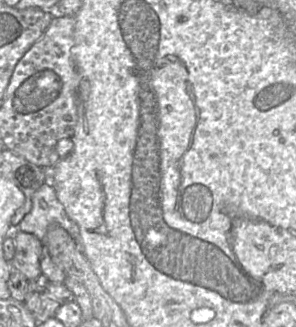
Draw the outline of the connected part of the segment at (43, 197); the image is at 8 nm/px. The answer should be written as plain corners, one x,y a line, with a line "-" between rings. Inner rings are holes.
48,179
32,195
32,208
17,227
19,231
35,235
42,242
52,224
64,228
79,244
79,228
66,214
63,205
57,198
54,187

